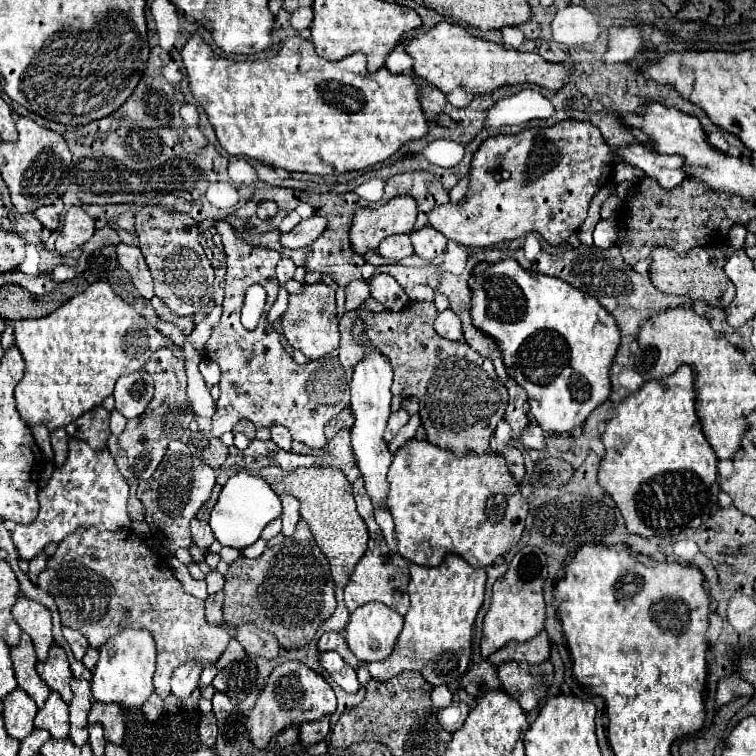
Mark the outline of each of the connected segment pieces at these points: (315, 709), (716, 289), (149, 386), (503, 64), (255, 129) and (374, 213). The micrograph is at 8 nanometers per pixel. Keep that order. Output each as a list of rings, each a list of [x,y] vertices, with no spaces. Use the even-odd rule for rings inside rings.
[[[286,661],[280,663],[268,677],[266,689],[256,699],[256,705],[250,713],[246,713],[246,729],[250,741],[256,749],[266,749],[270,739],[280,733],[286,725],[304,723],[304,721],[318,721],[324,713],[336,711],[336,695],[334,689],[326,683],[322,675],[312,671],[300,661]]]
[[[656,247],[650,255],[650,281],[652,285],[668,295],[688,295],[692,299],[704,299],[714,307],[726,309],[734,299],[734,285],[724,275],[726,257],[718,247],[696,247],[686,253],[676,253],[668,247]]]
[[[144,369],[122,375],[116,381],[116,389],[114,389],[116,409],[126,419],[142,415],[148,403],[152,401],[152,395],[154,395],[154,381]]]
[[[440,21],[422,35],[416,35],[404,45],[406,53],[414,59],[414,73],[434,83],[444,95],[450,95],[456,87],[464,87],[472,93],[490,93],[504,85],[536,83],[550,91],[556,91],[570,79],[570,65],[548,63],[536,53],[522,53],[506,49],[498,43],[490,43],[472,37],[462,25]]]
[[[192,33],[182,47],[182,63],[188,73],[192,97],[206,111],[218,143],[230,155],[246,155],[286,171],[330,175],[366,169],[388,159],[406,141],[422,139],[428,133],[414,79],[408,75],[394,75],[384,67],[368,73],[362,53],[352,53],[340,61],[328,61],[316,55],[308,39],[288,37],[270,59],[230,61],[218,57],[198,33]]]
[[[398,195],[378,209],[358,209],[350,229],[354,251],[364,255],[370,249],[378,249],[384,237],[412,233],[416,217],[418,207],[410,195]]]

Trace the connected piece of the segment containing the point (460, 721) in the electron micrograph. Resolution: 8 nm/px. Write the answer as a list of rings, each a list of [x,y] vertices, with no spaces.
[[[452,703],[452,705],[438,711],[438,721],[448,733],[454,733],[460,725],[464,725],[468,711],[470,709],[468,709],[466,703]]]

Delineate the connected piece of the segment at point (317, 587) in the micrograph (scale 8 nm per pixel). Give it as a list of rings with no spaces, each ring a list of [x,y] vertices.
[[[304,519],[298,521],[296,531],[292,537],[284,537],[278,545],[266,547],[266,551],[256,557],[248,559],[240,555],[234,563],[228,565],[228,573],[224,575],[224,621],[230,627],[240,627],[246,623],[254,623],[266,633],[276,635],[284,649],[298,649],[310,643],[318,631],[318,627],[334,613],[336,599],[334,599],[334,581],[330,575],[330,567],[326,557],[320,553],[312,531]]]

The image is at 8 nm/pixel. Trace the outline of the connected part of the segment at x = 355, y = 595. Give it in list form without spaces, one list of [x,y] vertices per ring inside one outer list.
[[[358,477],[352,483],[352,493],[358,505],[358,513],[362,515],[362,519],[368,525],[370,531],[370,543],[368,543],[368,551],[364,553],[364,557],[360,559],[360,563],[354,567],[348,585],[344,587],[344,603],[348,607],[348,611],[356,611],[358,607],[362,607],[364,603],[370,601],[380,601],[384,605],[388,605],[390,609],[398,611],[400,615],[406,615],[408,611],[408,561],[404,557],[400,557],[398,553],[392,553],[384,541],[382,529],[378,527],[378,523],[374,521],[374,507],[370,503],[370,497],[366,495],[362,477]]]

